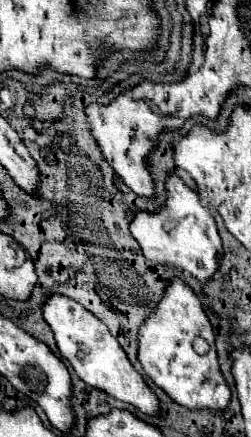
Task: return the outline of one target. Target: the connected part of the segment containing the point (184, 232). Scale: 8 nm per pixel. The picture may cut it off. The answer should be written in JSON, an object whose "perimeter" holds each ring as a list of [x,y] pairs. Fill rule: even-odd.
{"perimeter":[[[170,176],[166,180],[166,192],[166,210],[158,214],[138,212],[136,220],[132,220],[130,224],[130,232],[150,262],[178,268],[182,272],[192,274],[200,282],[208,282],[218,272],[222,260],[222,240],[218,236],[216,222],[210,210],[202,206],[200,196],[190,190],[178,176]]]}

